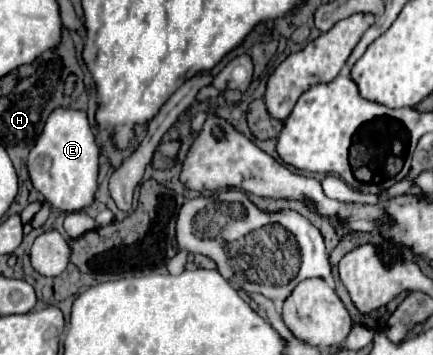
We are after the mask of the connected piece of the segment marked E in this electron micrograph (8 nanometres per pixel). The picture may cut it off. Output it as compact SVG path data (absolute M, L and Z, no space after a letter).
M56 108L28 156L30 180L56 210L80 212L94 202L98 192L98 156L100 148L88 124L88 114L84 110Z

